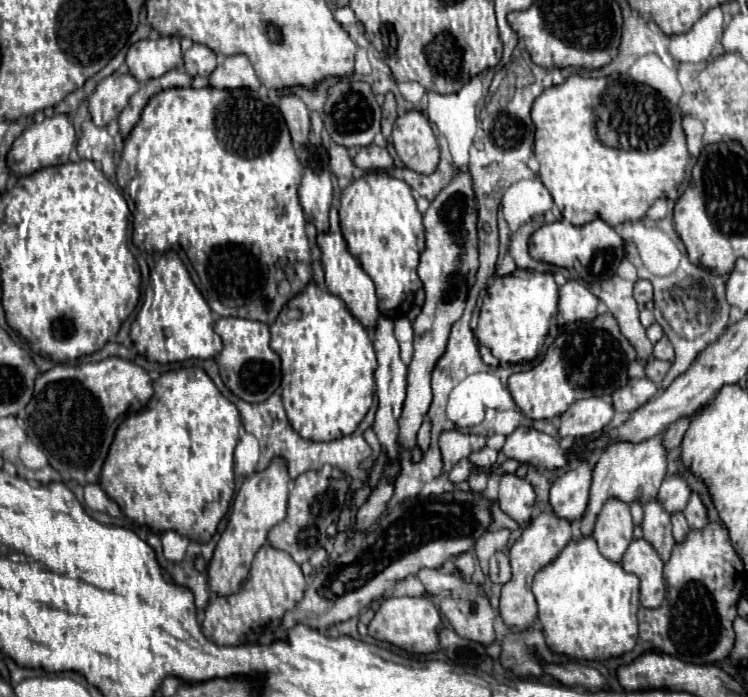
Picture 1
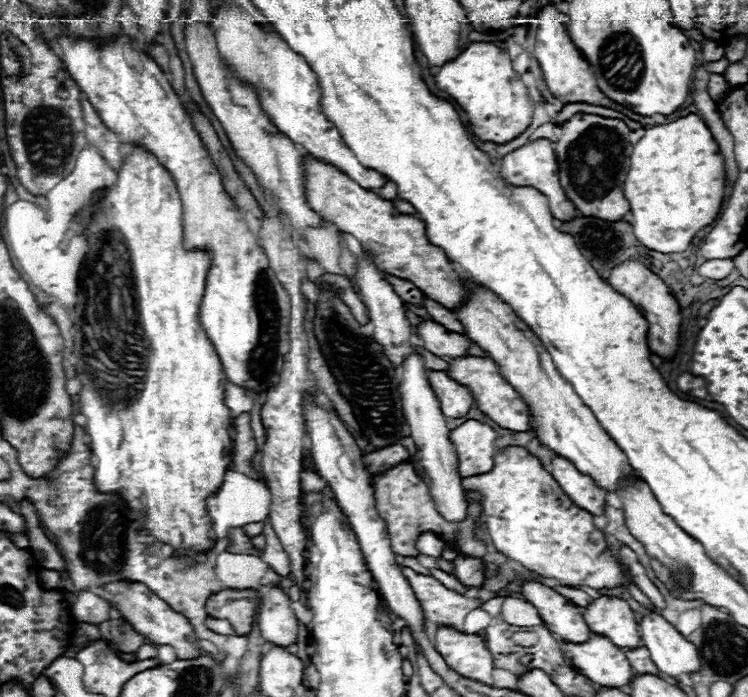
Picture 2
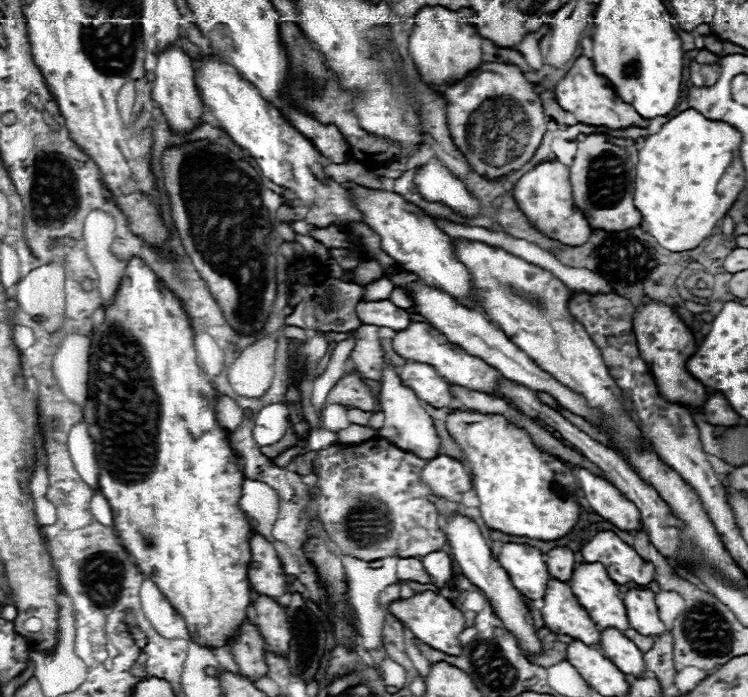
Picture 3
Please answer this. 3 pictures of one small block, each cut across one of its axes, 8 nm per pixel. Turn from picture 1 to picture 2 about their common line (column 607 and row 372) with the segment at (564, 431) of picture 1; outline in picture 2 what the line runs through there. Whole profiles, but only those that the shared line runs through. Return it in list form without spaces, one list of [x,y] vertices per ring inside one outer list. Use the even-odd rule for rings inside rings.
[[[414,348],[402,360],[400,372],[402,372],[402,382],[400,382],[402,410],[404,410],[406,422],[408,422],[410,432],[412,432],[412,440],[416,442],[416,448],[418,448],[412,464],[418,472],[418,476],[428,484],[430,496],[432,496],[438,512],[448,522],[460,522],[462,518],[466,518],[468,502],[464,500],[464,488],[460,484],[462,476],[458,474],[458,456],[456,456],[456,450],[450,442],[450,430],[446,428],[444,414],[440,410],[440,400],[436,398],[434,390],[430,388],[424,360]]]

